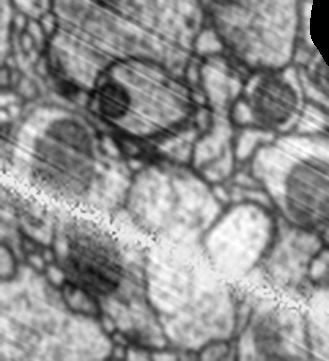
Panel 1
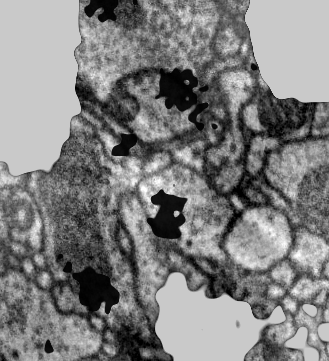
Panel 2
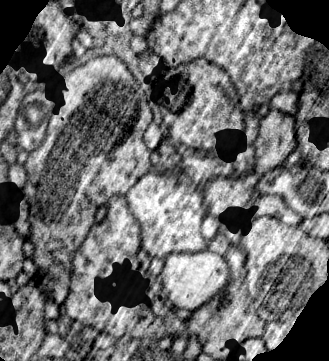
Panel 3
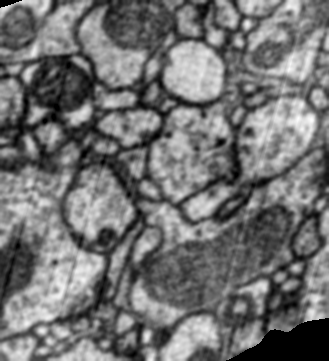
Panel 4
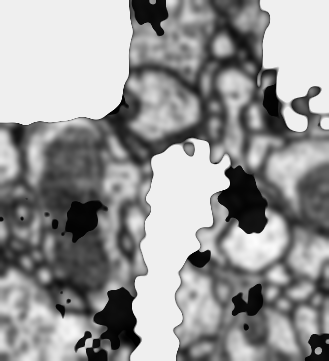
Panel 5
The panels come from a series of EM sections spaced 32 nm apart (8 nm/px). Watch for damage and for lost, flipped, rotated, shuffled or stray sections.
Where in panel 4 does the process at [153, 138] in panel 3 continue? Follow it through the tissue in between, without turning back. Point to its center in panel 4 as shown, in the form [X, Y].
[148, 238]

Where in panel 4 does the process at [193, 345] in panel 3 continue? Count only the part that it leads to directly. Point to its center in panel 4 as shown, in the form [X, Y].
[228, 15]

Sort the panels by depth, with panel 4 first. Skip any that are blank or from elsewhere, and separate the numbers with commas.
4, 2, 5, 1, 3

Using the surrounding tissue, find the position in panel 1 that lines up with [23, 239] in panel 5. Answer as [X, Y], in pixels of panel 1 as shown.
[36, 242]

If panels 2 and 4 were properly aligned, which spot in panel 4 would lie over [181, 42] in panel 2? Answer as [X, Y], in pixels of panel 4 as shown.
[27, 203]

